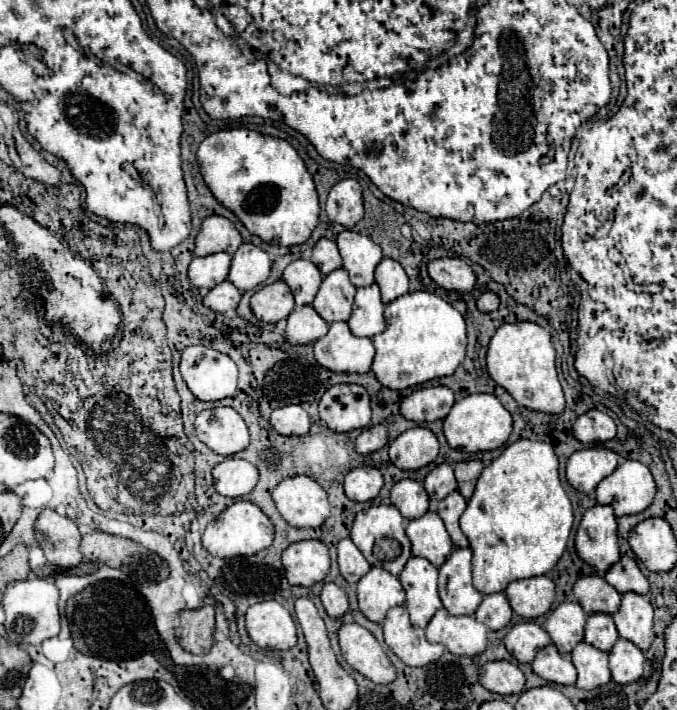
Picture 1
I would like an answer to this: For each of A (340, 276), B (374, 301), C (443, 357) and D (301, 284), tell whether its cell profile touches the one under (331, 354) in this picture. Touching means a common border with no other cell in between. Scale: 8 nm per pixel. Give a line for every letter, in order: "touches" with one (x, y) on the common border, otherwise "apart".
A: touches (337, 321)
B: touches (356, 334)
C: touches (375, 352)
D: apart

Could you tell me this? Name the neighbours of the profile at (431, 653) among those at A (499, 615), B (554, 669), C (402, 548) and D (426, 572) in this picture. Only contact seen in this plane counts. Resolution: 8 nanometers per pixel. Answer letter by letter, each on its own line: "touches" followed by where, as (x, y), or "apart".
A: apart
B: apart
C: apart
D: touches (410, 619)

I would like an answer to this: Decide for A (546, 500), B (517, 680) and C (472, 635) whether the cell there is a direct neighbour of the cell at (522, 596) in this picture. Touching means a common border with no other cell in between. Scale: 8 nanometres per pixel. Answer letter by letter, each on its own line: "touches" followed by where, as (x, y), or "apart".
A: touches (524, 578)
B: apart
C: apart

